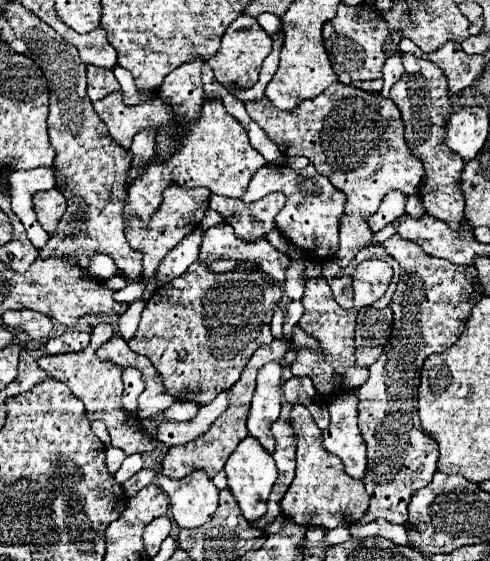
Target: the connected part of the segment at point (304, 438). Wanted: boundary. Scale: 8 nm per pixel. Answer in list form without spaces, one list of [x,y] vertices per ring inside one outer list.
[[[294,404],[292,406],[292,416],[290,416],[290,426],[294,428],[294,438],[296,438],[296,478],[290,484],[286,496],[280,502],[280,508],[284,512],[284,516],[292,518],[298,524],[304,526],[324,526],[326,530],[330,528],[338,528],[338,526],[350,526],[354,524],[368,508],[368,494],[364,492],[364,484],[362,480],[350,478],[344,472],[342,460],[334,454],[330,454],[324,446],[322,446],[322,430],[316,426],[314,418],[310,416],[310,412],[302,406],[302,404]]]

